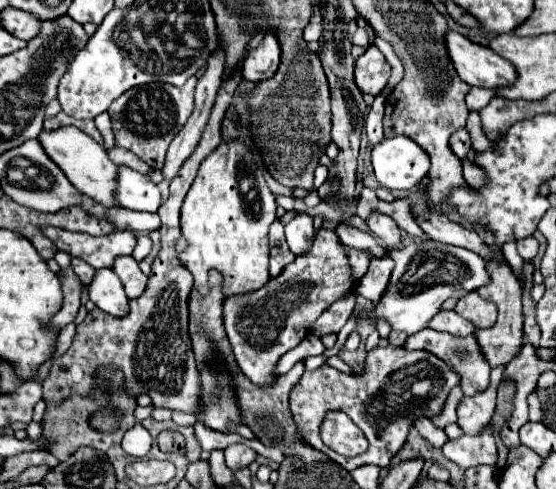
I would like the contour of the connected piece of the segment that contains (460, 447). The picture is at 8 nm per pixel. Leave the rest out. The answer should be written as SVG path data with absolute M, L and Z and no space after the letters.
M491 423L485 431L477 435L461 435L459 439L449 439L443 445L443 455L459 465L461 469L469 469L475 465L497 465L497 447L493 439Z

